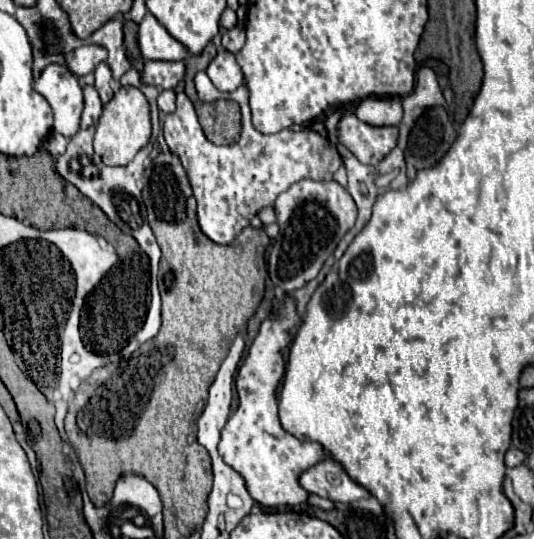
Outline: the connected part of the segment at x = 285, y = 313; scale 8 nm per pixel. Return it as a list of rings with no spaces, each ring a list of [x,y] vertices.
[[[285,294],[281,306],[277,310],[271,310],[269,316],[261,322],[259,334],[237,372],[235,388],[239,406],[223,426],[219,442],[219,454],[223,462],[241,474],[251,498],[269,508],[297,506],[307,502],[309,492],[305,492],[305,488],[299,484],[299,476],[307,468],[327,458],[327,452],[321,444],[295,438],[283,430],[277,416],[277,388],[285,374],[285,360],[281,352],[293,342],[293,328],[299,324],[301,318],[297,314],[295,298],[291,294]]]

